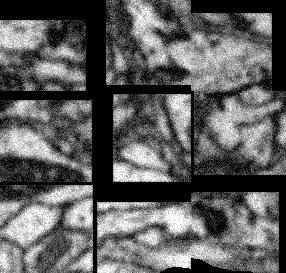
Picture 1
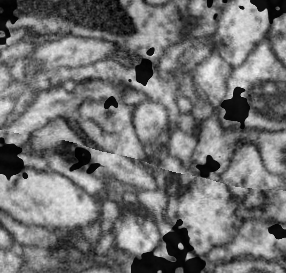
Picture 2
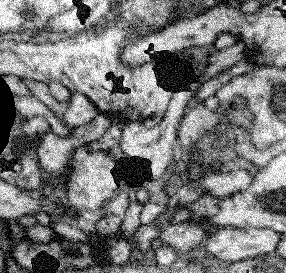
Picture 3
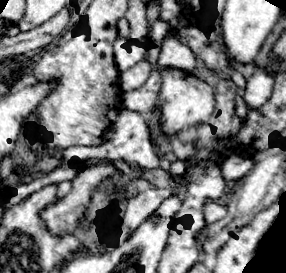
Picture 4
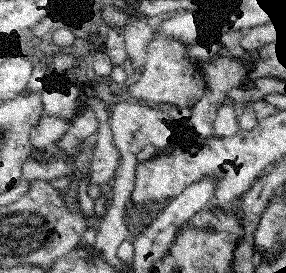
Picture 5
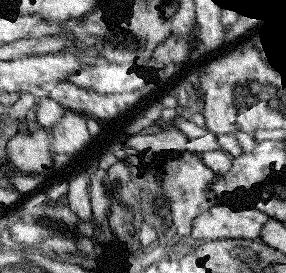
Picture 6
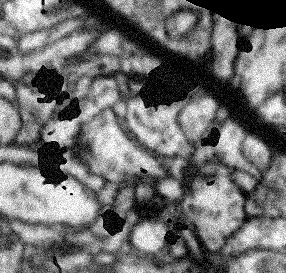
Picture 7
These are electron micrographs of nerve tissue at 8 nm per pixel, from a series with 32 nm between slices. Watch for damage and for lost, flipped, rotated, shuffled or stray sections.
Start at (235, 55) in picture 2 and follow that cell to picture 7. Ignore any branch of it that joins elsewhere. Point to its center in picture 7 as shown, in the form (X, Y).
(268, 57)

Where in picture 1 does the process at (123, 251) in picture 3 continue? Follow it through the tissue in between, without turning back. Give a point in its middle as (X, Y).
(195, 225)

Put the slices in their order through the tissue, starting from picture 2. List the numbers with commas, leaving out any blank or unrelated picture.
2, 7, 6, 5, 3, 4, 1

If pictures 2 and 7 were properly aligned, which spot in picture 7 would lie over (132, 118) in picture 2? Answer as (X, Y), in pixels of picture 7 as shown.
(173, 117)

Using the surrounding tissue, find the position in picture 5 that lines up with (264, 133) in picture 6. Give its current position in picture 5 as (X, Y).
(22, 190)

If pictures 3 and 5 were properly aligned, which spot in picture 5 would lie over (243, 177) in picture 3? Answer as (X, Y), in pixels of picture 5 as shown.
(39, 143)

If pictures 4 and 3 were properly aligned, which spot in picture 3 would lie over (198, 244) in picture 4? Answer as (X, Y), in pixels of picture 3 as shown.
(211, 257)

